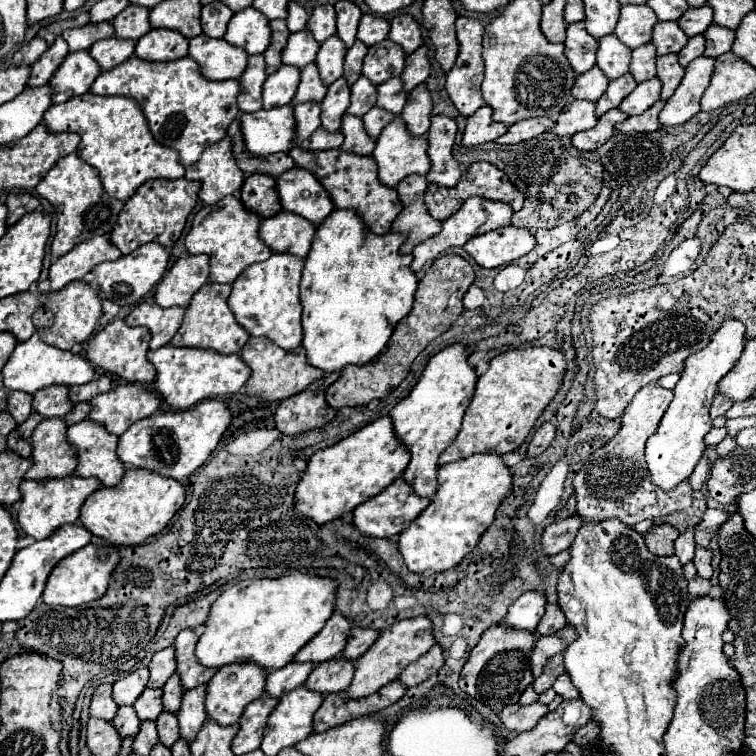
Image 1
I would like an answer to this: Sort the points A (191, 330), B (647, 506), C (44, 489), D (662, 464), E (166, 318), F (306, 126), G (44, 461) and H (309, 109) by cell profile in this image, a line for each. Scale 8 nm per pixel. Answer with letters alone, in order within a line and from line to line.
A
B
C
D
E
F H
G

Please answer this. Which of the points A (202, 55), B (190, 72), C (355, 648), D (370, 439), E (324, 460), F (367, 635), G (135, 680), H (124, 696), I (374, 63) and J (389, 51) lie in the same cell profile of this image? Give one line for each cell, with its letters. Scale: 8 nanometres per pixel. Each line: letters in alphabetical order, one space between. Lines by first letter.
A
B
C F
D E
G H
I J

